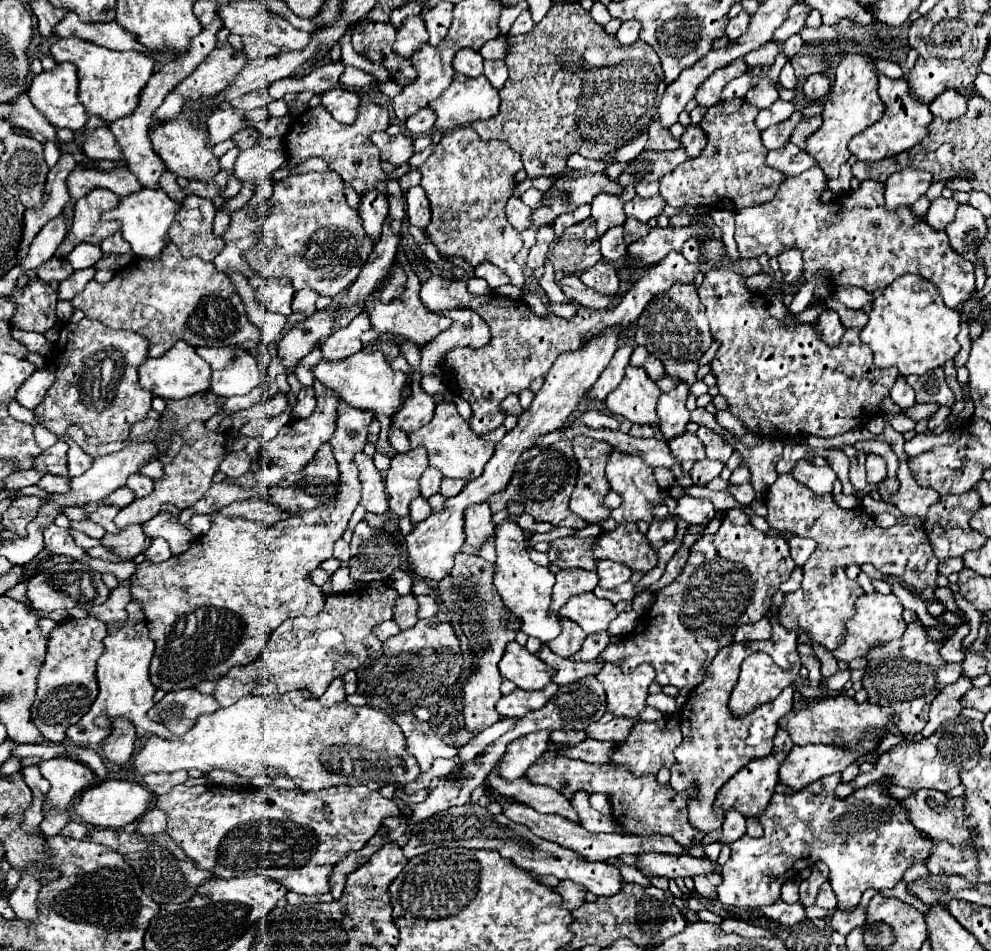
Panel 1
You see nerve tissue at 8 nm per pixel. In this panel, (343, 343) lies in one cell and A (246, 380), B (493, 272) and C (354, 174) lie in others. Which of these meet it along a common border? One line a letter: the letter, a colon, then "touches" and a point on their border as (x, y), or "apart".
A: apart
B: apart
C: apart

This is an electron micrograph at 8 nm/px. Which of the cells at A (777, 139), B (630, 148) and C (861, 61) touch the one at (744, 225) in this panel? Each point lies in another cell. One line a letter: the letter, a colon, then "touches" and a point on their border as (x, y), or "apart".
A: apart
B: apart
C: touches (822, 170)

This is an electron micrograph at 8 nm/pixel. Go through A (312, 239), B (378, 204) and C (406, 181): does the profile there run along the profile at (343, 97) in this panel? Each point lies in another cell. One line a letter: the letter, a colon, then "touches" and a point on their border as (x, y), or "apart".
A: apart
B: apart
C: apart

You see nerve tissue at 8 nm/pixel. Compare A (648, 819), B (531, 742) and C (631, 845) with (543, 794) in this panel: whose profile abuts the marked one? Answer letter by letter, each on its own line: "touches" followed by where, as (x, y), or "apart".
A: touches (548, 786)
B: touches (504, 777)
C: touches (535, 808)

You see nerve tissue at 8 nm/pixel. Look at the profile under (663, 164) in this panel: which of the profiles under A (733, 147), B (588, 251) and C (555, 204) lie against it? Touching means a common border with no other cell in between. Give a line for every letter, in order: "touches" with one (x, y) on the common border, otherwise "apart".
A: touches (672, 170)
B: apart
C: touches (619, 183)

